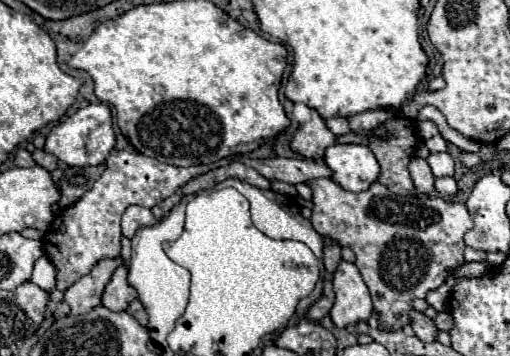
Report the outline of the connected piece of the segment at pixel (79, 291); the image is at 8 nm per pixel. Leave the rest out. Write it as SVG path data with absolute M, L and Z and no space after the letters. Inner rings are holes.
M106 258L100 264L92 268L90 274L82 276L78 282L74 282L66 292L64 292L64 304L68 304L68 316L78 316L86 314L92 308L100 304L104 284L110 280L112 272L120 266L120 258Z

